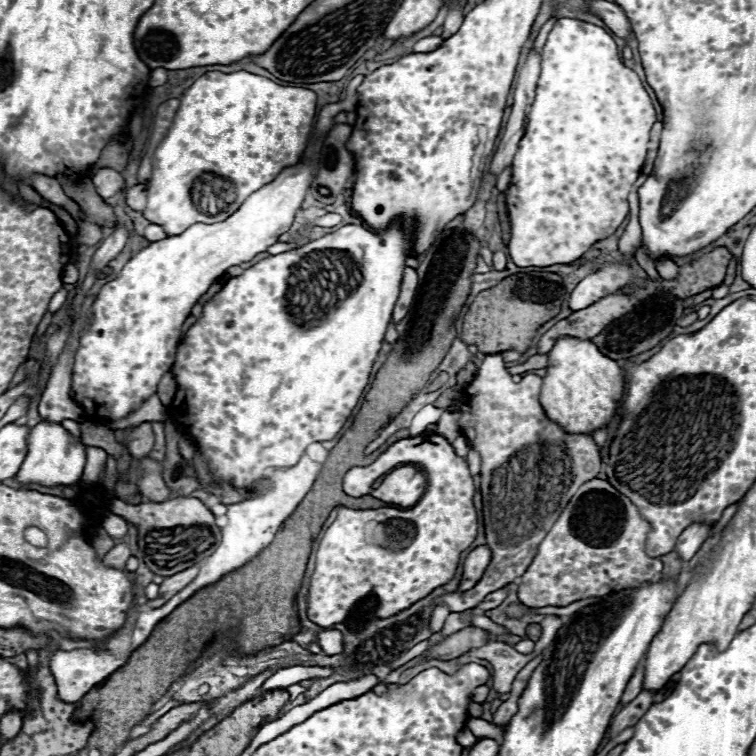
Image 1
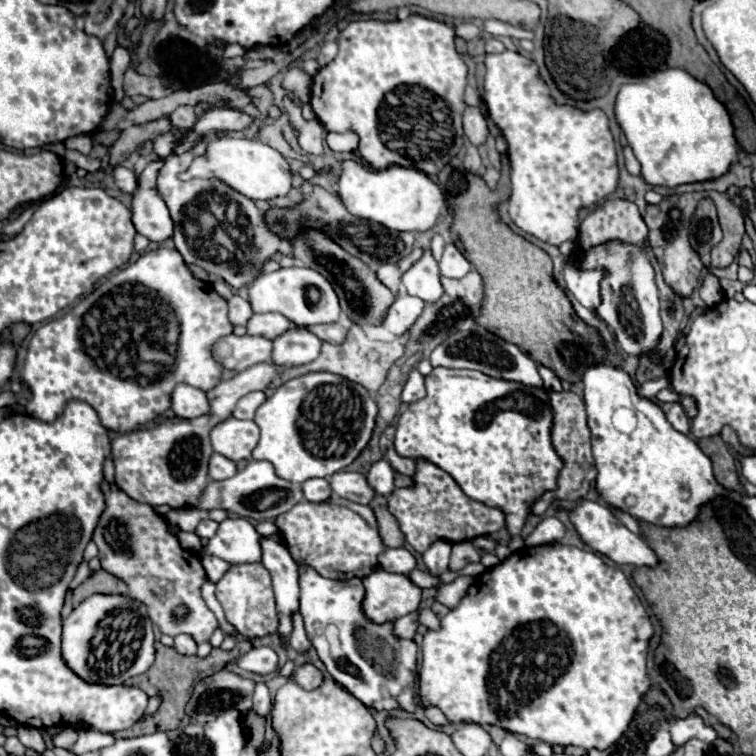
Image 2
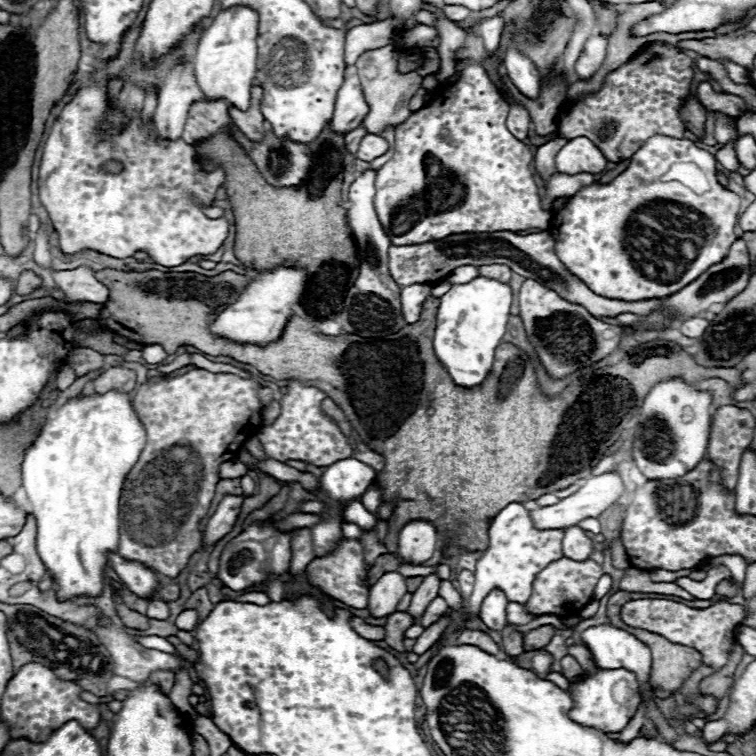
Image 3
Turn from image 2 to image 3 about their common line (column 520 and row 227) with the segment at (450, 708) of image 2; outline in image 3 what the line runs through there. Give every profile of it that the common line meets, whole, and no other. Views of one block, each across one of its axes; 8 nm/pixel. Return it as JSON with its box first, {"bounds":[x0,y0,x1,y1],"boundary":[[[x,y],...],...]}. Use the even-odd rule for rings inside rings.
{"bounds":[548,134,740,302],"boundary":[[[654,134],[632,156],[630,166],[610,184],[594,182],[570,196],[566,206],[552,214],[548,232],[556,242],[556,254],[564,266],[594,290],[594,294],[602,294],[604,298],[622,298],[626,302],[638,298],[666,298],[728,256],[730,246],[736,240],[734,226],[738,222],[738,208],[740,196],[718,182],[716,158],[712,158],[710,152],[698,148],[696,142],[688,138]],[[674,162],[684,162],[684,168],[700,168],[706,176],[706,192],[696,194],[680,182],[660,182],[660,176],[664,176]],[[668,206],[672,220],[664,218]]]}

